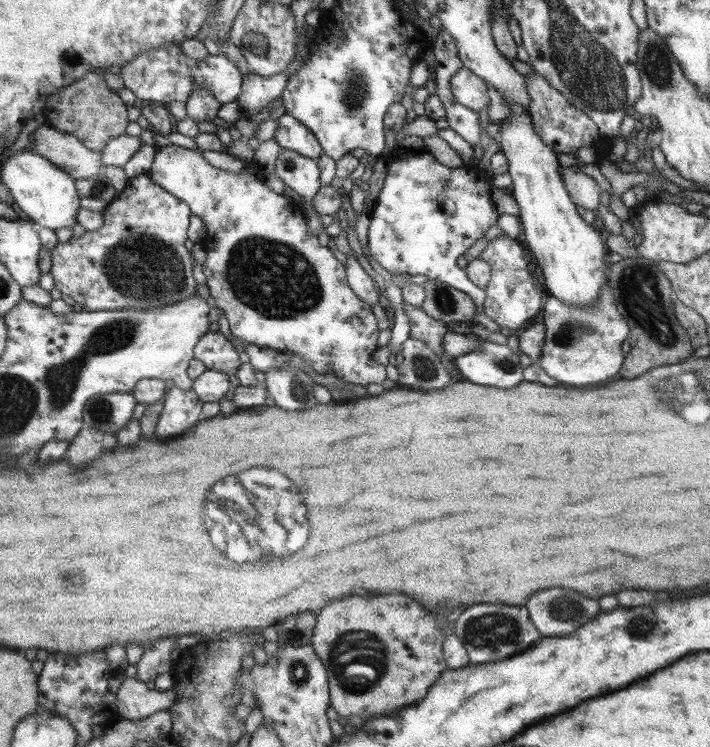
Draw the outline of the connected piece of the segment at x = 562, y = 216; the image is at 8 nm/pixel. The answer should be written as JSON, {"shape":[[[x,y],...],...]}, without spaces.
{"shape":[[[508,101],[507,104],[510,108],[510,114],[506,119],[499,121],[498,141],[501,146],[500,151],[508,160],[507,171],[513,182],[509,193],[519,206],[519,219],[524,228],[524,240],[536,258],[538,266],[542,268],[545,285],[552,297],[576,306],[594,304],[598,300],[601,286],[608,281],[605,268],[607,246],[604,246],[600,232],[596,232],[592,226],[588,226],[582,220],[582,216],[576,212],[575,202],[573,198],[570,198],[571,194],[563,181],[557,152],[538,136],[529,109],[512,101]]]}

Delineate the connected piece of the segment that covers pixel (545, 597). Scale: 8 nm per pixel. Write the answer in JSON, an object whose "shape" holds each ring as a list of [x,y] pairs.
{"shape":[[[550,588],[534,594],[528,604],[530,606],[530,618],[537,624],[537,630],[541,631],[542,637],[564,637],[584,626],[592,620],[600,611],[598,600],[590,600],[580,596],[574,590],[564,590],[564,588]]]}

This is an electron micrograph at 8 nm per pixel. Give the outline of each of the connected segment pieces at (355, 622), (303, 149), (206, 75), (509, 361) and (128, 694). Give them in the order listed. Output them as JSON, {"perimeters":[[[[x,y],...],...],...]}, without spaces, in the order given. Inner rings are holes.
{"perimeters":[[[[404,594],[352,596],[336,600],[316,615],[311,645],[326,667],[330,704],[341,719],[360,716],[365,720],[415,705],[446,670],[445,654],[442,654],[445,642],[438,630],[438,622],[428,616],[414,598]],[[372,658],[386,660],[384,674],[378,674],[372,666]],[[361,678],[370,682],[364,684]]],[[[288,113],[279,118],[279,125],[273,136],[284,150],[318,160],[323,156],[323,148],[314,133]]],[[[172,44],[164,45],[162,49],[156,49],[156,51],[150,51],[150,53],[144,53],[140,55],[140,57],[134,59],[133,62],[121,68],[121,78],[124,81],[125,87],[130,89],[137,98],[143,102],[151,101],[167,105],[170,102],[187,103],[190,100],[190,94],[194,94],[196,88],[208,90],[208,92],[210,92],[218,102],[221,102],[222,105],[232,103],[241,95],[241,88],[245,81],[242,75],[242,70],[240,70],[236,64],[230,62],[230,59],[226,58],[222,53],[219,53],[217,56],[209,55],[202,61],[196,61],[186,57],[186,55],[182,53],[181,45]]],[[[482,339],[479,347],[453,359],[460,376],[480,386],[512,388],[522,382],[520,356],[507,344]]],[[[126,677],[117,697],[122,719],[130,722],[146,720],[155,712],[167,710],[175,703],[177,692],[175,687],[168,691],[148,689],[146,683],[136,677]]]]}

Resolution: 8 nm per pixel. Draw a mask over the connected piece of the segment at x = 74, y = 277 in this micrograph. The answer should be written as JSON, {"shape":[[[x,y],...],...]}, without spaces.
{"shape":[[[144,173],[129,179],[128,186],[107,205],[102,214],[105,218],[102,228],[94,232],[86,231],[81,237],[73,237],[73,239],[68,242],[59,243],[51,250],[52,267],[49,272],[52,274],[52,278],[54,278],[54,288],[56,288],[56,290],[60,290],[62,294],[73,298],[76,303],[82,306],[84,311],[161,307],[178,304],[178,302],[182,302],[182,300],[186,300],[186,298],[190,298],[190,296],[196,294],[196,282],[194,282],[194,278],[192,278],[192,258],[190,258],[188,250],[184,248],[186,230],[188,230],[188,222],[190,222],[190,216],[192,216],[192,214],[190,214],[189,203],[182,202],[181,199],[170,194],[170,191],[167,191],[165,187],[155,183],[150,174]]]}

